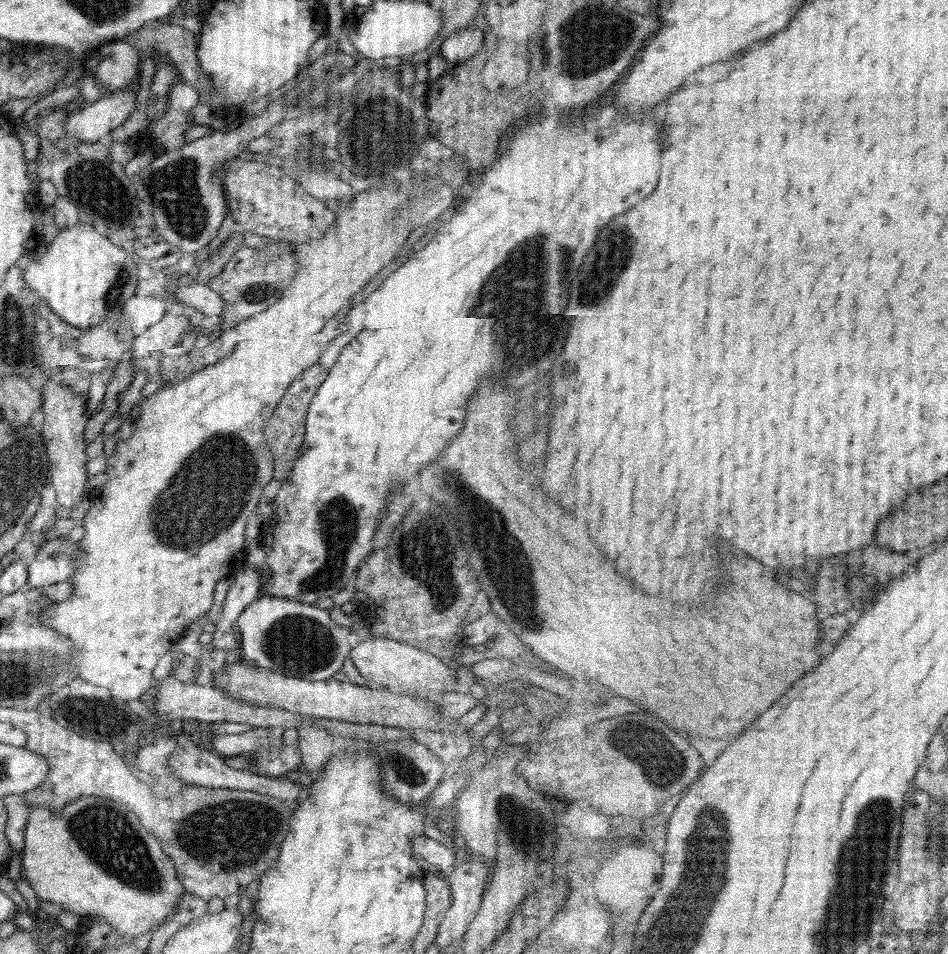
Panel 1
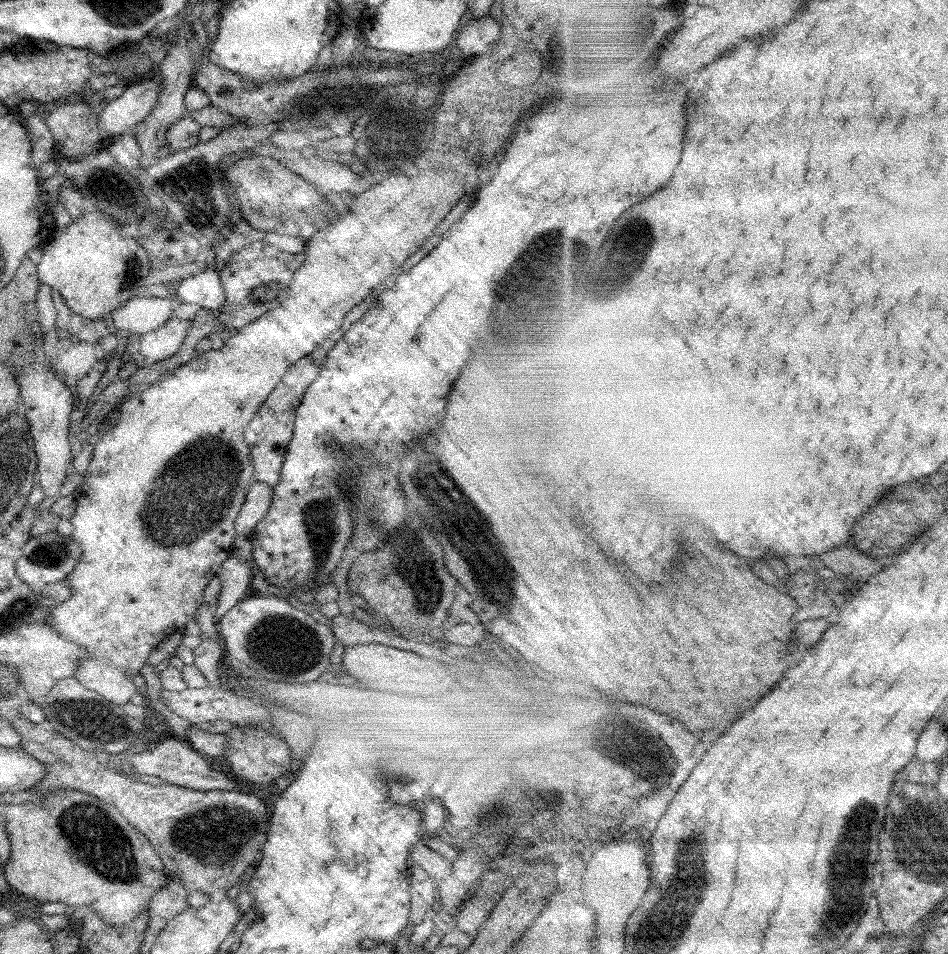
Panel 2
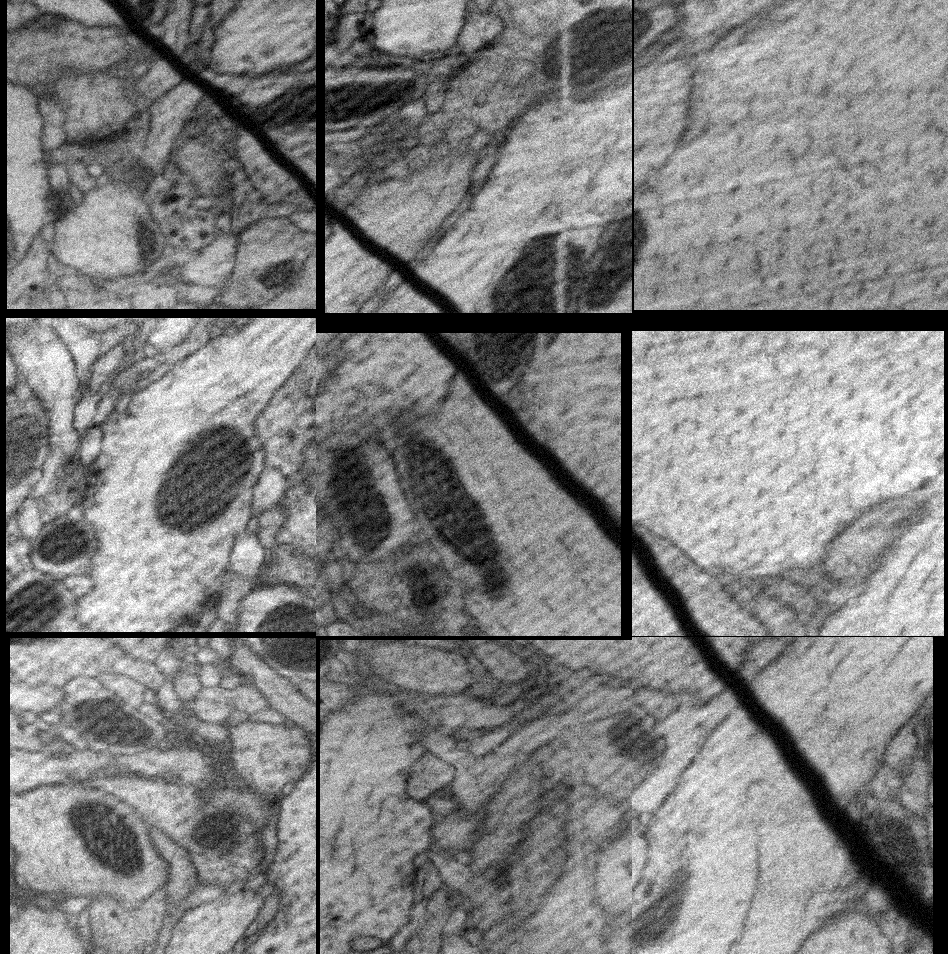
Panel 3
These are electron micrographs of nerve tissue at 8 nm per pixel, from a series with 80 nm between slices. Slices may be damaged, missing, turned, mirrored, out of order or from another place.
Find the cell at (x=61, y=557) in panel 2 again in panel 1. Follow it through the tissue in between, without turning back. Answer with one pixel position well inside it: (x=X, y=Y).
(x=54, y=564)

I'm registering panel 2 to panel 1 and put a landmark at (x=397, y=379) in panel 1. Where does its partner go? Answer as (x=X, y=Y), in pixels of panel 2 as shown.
(x=383, y=380)

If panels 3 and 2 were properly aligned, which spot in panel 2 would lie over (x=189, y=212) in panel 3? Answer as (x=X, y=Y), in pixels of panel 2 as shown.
(x=172, y=232)

